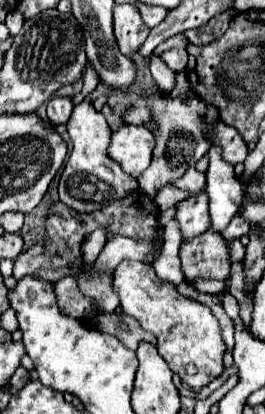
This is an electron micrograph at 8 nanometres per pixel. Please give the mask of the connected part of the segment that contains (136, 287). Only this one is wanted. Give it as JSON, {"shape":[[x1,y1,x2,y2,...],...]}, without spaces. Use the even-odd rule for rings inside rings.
{"shape":[[123,260,113,272,113,290,121,300,121,310,133,316,143,330,155,334,159,354,185,384,203,388,223,372,225,344,217,318,207,306,179,294,175,284,159,280,153,264]]}

